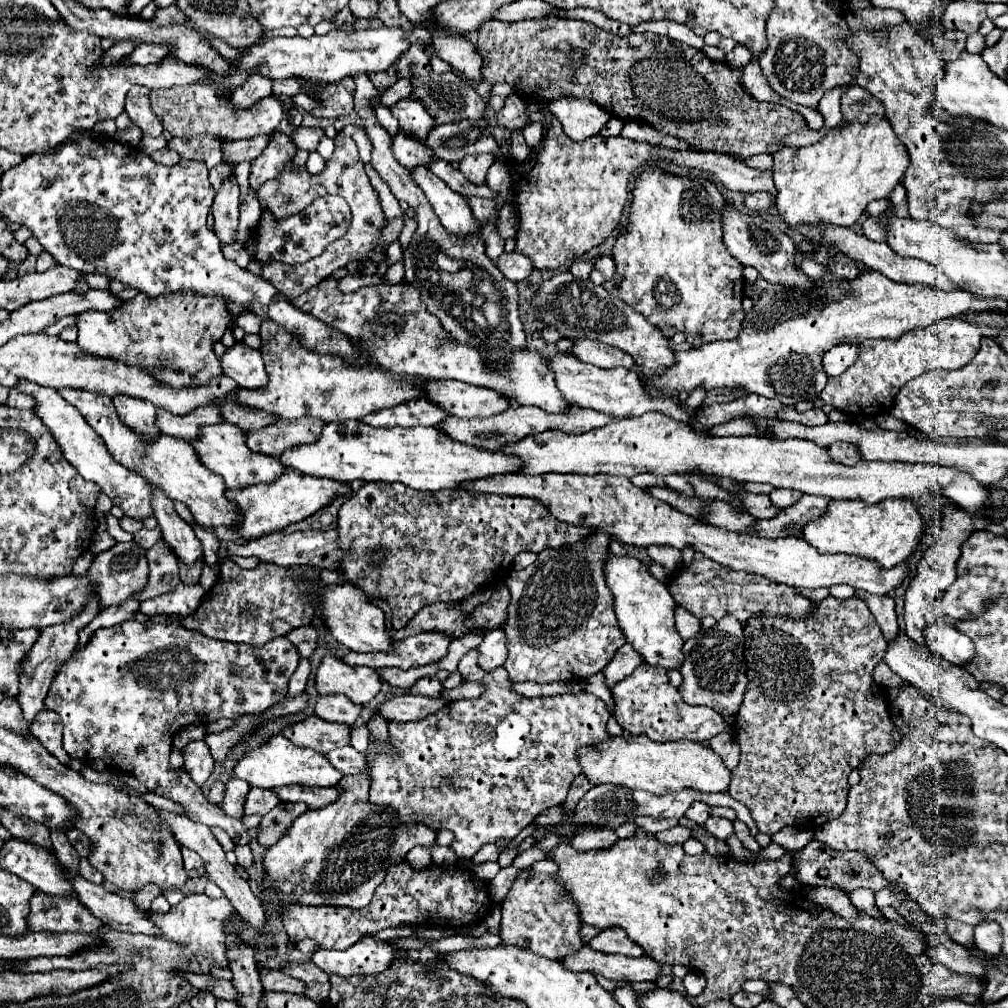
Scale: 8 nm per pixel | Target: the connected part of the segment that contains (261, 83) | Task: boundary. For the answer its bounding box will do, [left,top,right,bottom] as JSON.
[232,71,272,107]

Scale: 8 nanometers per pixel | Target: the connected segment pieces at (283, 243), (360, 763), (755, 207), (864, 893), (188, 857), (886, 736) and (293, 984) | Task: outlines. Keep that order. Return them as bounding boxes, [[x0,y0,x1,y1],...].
[[254,195,352,263],[328,745,366,775],[744,191,774,213],[849,889,884,919],[182,847,206,879],[728,595,902,835],[262,971,306,995]]

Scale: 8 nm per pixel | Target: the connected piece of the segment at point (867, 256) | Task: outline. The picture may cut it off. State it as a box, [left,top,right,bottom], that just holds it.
[824,225,960,291]

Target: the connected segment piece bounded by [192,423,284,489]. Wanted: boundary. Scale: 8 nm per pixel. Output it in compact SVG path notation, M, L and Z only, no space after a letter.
M230 423L226 425L208 425L206 429L202 429L202 437L198 441L192 441L200 461L214 473L218 473L228 489L244 489L248 485L258 485L258 483L272 483L276 481L282 471L284 465L270 457L270 455L256 455L254 451L246 449L246 433L238 433L238 429Z

